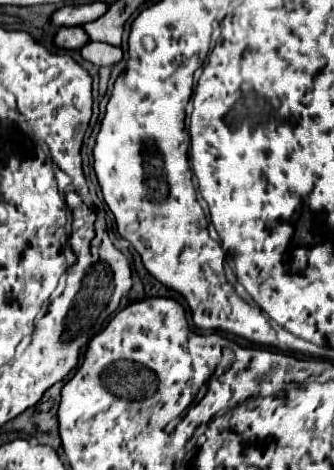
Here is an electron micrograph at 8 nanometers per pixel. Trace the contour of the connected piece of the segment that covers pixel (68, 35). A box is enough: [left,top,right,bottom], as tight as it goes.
[53,27,89,51]

